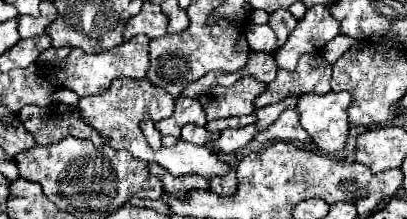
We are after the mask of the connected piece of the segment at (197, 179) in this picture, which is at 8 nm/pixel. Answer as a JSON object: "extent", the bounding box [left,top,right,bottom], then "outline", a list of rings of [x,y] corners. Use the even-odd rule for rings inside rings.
{"extent":[148,164,210,200],"outline":[[[148,164],[150,172],[160,176],[162,184],[164,184],[164,190],[178,196],[180,200],[186,200],[188,198],[188,192],[192,190],[208,190],[210,188],[210,182],[208,178],[204,176],[196,176],[196,174],[184,174],[184,176],[172,176],[170,172],[166,172],[164,168],[160,168],[158,164]]]}

